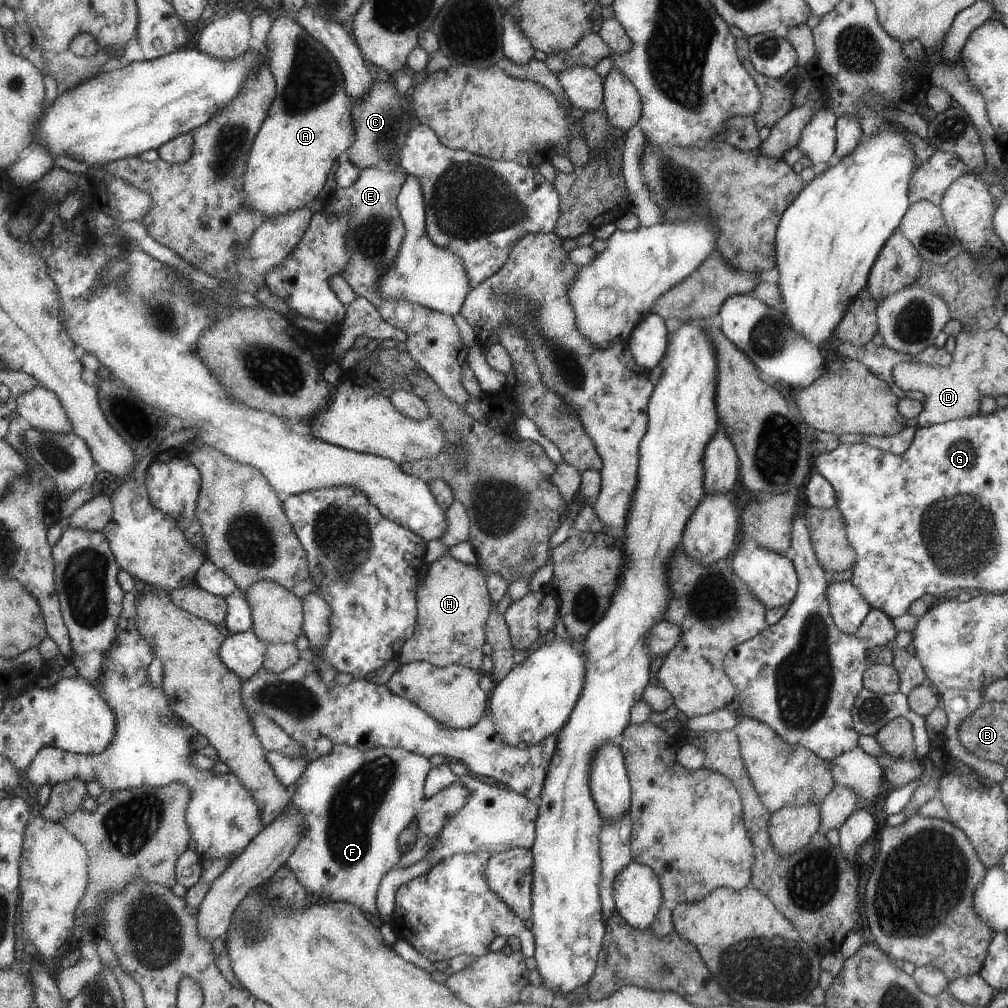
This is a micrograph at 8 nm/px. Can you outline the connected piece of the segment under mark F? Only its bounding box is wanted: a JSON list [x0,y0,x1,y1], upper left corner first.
[286,745,467,917]

